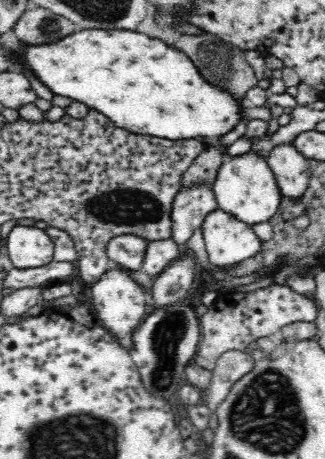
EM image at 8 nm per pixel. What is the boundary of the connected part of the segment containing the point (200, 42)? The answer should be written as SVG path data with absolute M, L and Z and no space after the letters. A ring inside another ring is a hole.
M206 32L201 36L184 34L177 40L175 46L183 54L187 54L187 58L191 58L191 62L195 62L197 68L203 68L203 70L199 70L199 76L205 82L211 82L211 86L219 86L219 90L227 91L227 94L231 95L239 105L247 104L247 94L253 88L257 88L259 79L257 79L257 72L250 67L249 62L245 59L243 49ZM213 68L217 68L217 70L213 70Z

